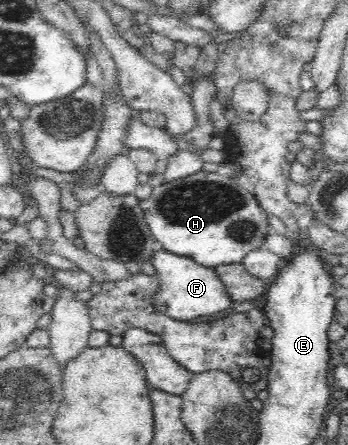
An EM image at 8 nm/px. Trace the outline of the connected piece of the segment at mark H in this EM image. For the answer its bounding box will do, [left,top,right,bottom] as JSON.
[140,171,273,269]

